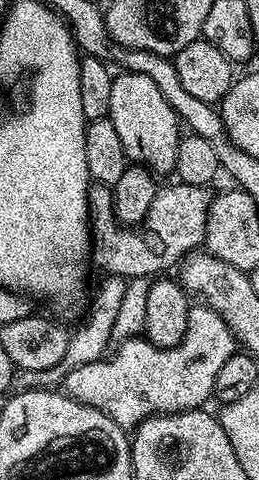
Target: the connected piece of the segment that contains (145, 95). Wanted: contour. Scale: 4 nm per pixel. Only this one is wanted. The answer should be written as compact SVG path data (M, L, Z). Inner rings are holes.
M131 70L115 73L109 120L116 124L120 144L124 144L127 159L131 163L145 166L155 176L174 174L180 119L172 104L164 100L160 88L156 88L156 80Z

